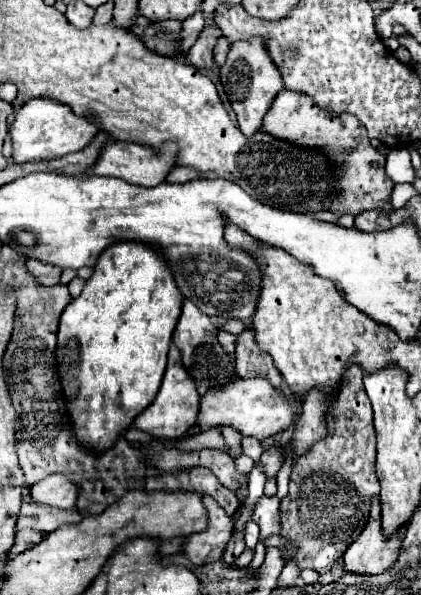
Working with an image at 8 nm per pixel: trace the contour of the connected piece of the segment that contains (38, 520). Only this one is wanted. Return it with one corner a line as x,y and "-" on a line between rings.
25,496
25,502
21,506
21,514
17,520
17,528
33,528
39,530
43,534
55,532
59,526
65,524
77,524
81,522
81,514
71,508
71,510
55,510
55,508
47,508
47,506
35,506
35,502
31,502
31,496

